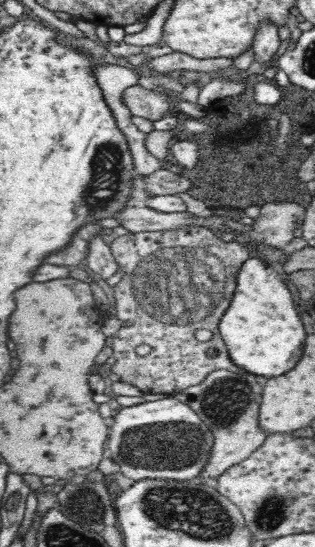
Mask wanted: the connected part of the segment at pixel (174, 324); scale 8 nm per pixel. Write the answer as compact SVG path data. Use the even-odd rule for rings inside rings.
M185 226L179 230L161 232L130 232L113 240L110 249L124 270L121 280L111 288L114 314L125 322L112 340L112 356L116 362L111 365L111 370L120 376L121 381L137 386L143 393L175 395L201 384L210 372L219 369L241 370L231 361L218 324L231 304L240 266L249 258L249 248L244 243L236 239L225 243L208 228ZM140 344L147 344L147 348L151 348L146 356L135 353L135 348L139 348ZM211 348L216 351L215 356L207 354Z

